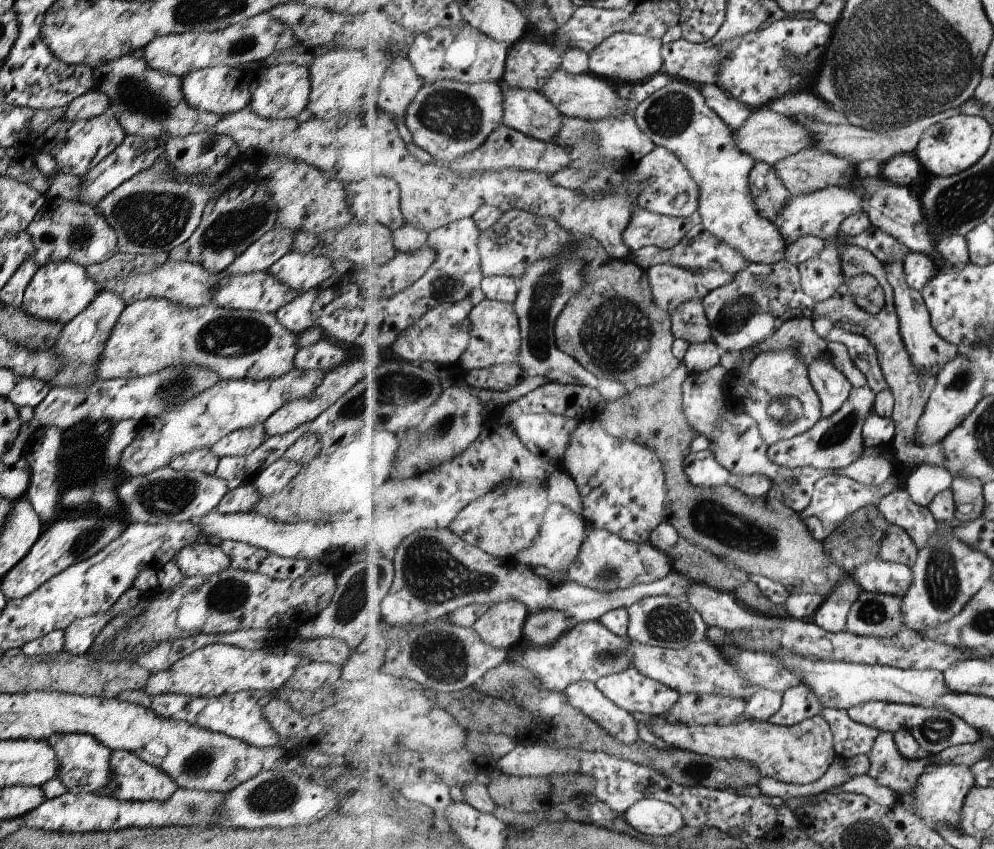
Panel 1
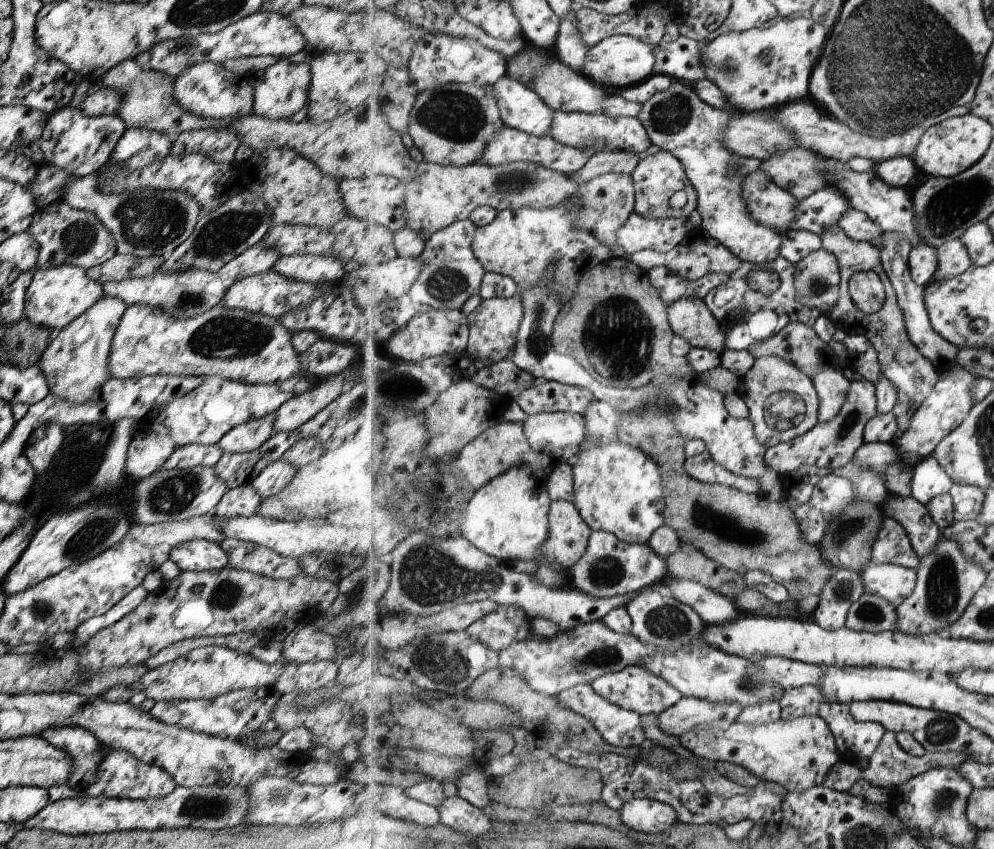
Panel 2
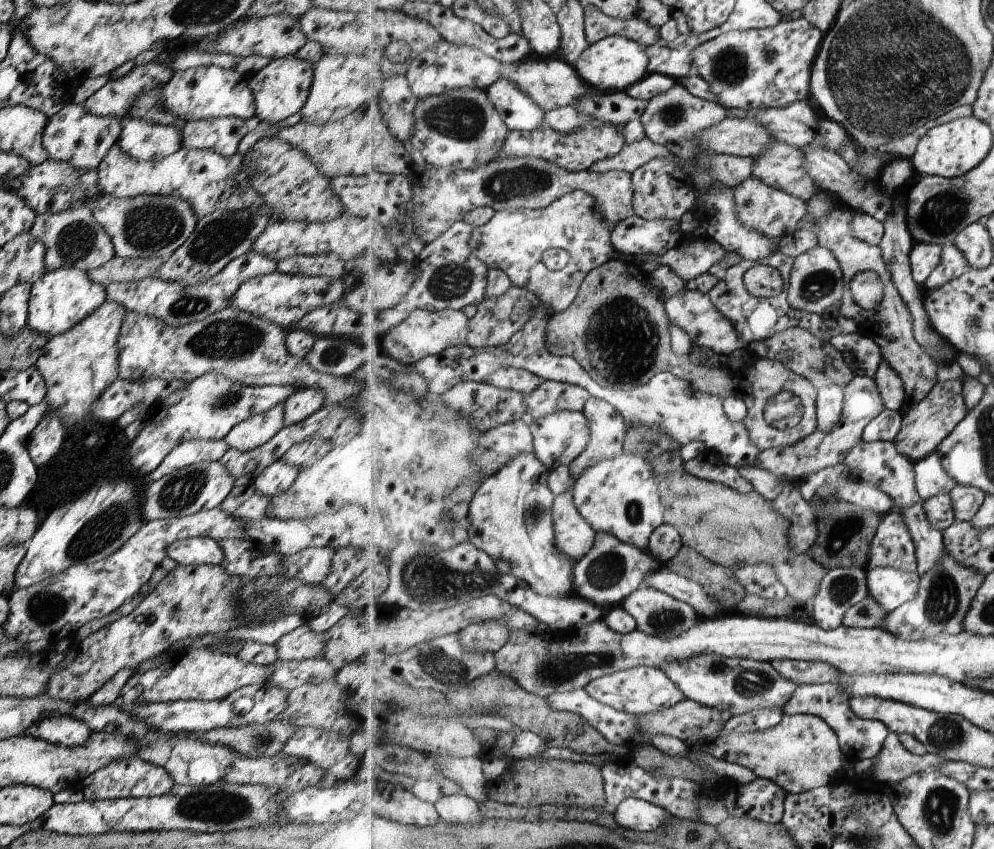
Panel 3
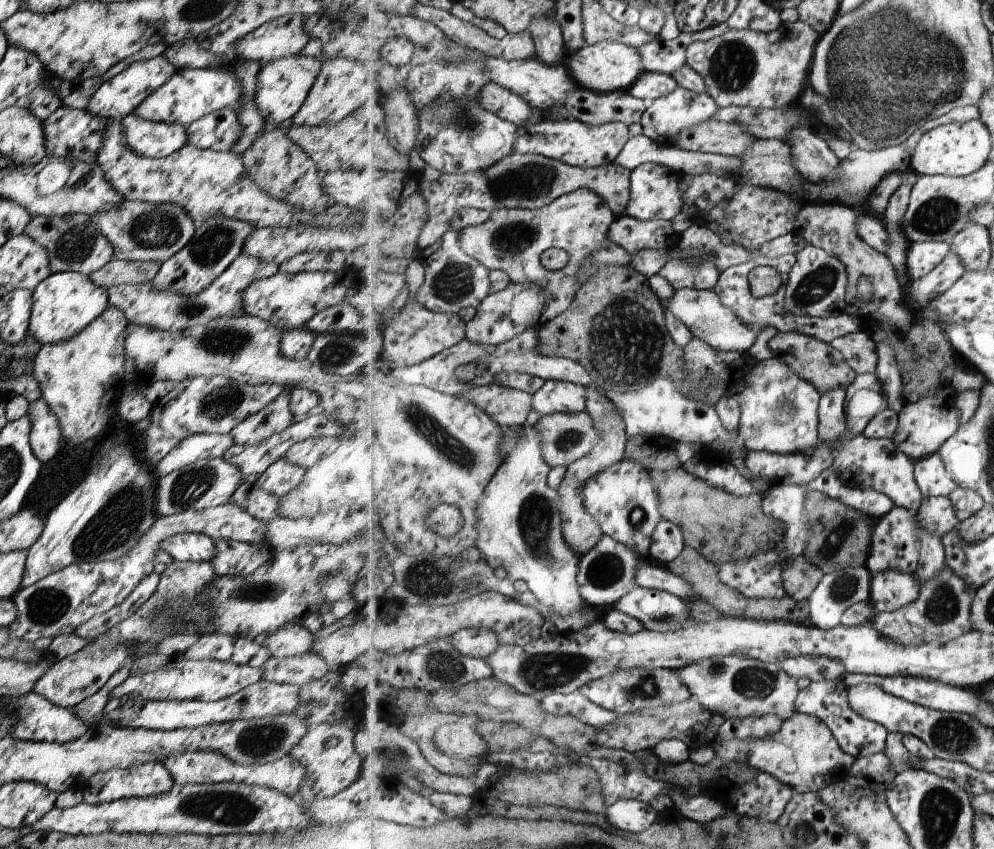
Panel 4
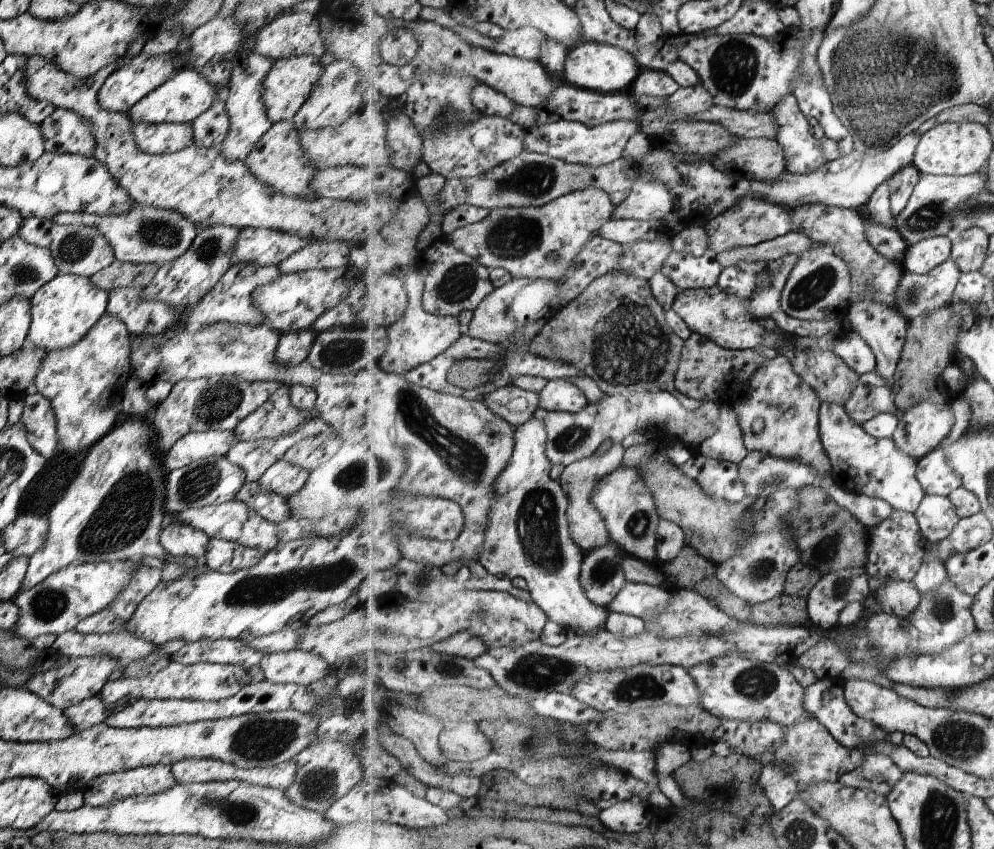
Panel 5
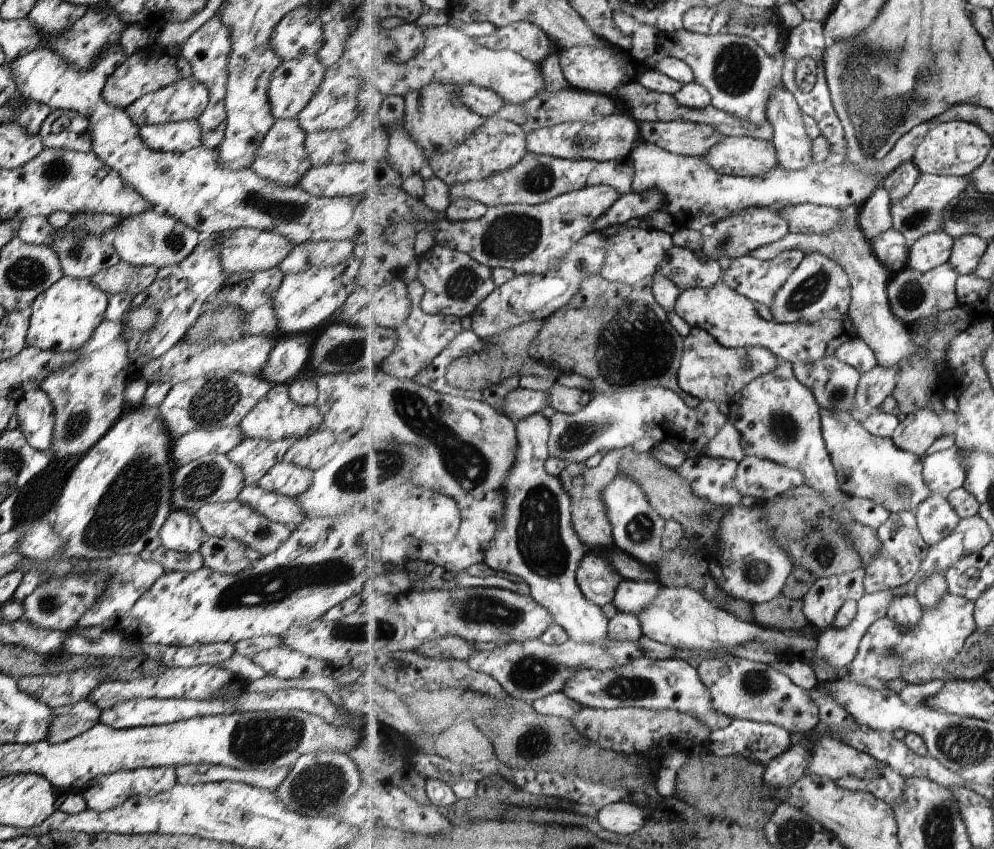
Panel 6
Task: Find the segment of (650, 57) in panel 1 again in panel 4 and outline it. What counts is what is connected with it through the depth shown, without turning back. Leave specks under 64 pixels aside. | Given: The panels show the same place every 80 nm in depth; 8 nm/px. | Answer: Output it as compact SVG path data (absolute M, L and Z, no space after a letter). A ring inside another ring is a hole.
M613 41L583 46L579 52L569 53L565 64L578 86L598 93L610 93L618 89L629 90L645 71L638 48Z

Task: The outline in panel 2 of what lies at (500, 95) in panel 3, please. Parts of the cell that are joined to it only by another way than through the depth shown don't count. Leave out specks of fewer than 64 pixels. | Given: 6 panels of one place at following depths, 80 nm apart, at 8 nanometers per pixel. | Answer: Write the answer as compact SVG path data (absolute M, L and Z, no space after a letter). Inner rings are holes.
M507 74L492 87L505 126L540 137L549 135L554 110L531 86Z

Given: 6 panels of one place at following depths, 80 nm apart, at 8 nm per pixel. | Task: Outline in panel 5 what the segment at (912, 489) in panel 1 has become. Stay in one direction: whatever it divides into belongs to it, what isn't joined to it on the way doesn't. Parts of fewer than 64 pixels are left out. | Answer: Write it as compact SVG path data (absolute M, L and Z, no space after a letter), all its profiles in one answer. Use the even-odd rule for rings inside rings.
M943 449L931 451L919 460L917 478L927 495L948 497L963 484L961 475L949 464Z

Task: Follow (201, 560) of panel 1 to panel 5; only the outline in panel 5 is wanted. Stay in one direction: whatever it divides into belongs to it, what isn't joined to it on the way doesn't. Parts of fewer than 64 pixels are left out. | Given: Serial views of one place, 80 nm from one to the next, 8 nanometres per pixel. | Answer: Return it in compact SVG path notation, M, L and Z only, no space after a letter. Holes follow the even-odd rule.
M179 521L165 523L158 534L160 547L172 557L195 557L202 560L208 536L201 530Z

